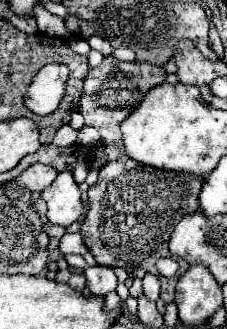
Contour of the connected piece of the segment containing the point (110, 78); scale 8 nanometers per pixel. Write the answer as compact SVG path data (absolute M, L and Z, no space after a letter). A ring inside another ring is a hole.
M104 57L104 61L98 67L90 67L88 79L84 81L84 93L82 93L82 105L80 113L86 121L86 125L92 125L100 131L102 141L108 143L122 143L120 123L140 105L144 95L166 81L166 73L162 67L156 67L152 63L124 63L114 61L112 57Z

